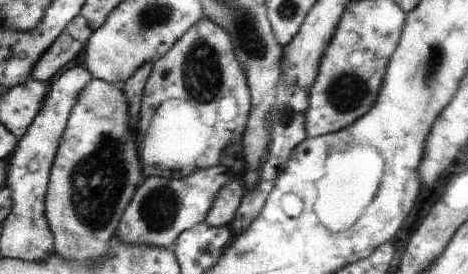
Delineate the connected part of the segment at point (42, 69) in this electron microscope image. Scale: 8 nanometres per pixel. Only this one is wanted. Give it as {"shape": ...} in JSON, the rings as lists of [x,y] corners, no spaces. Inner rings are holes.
{"shape":[[[63,34],[63,39],[47,51],[47,59],[39,63],[39,67],[33,67],[33,73],[30,77],[40,82],[51,82],[69,66],[74,65],[77,57],[83,53],[84,44],[73,39],[69,34]]]}

